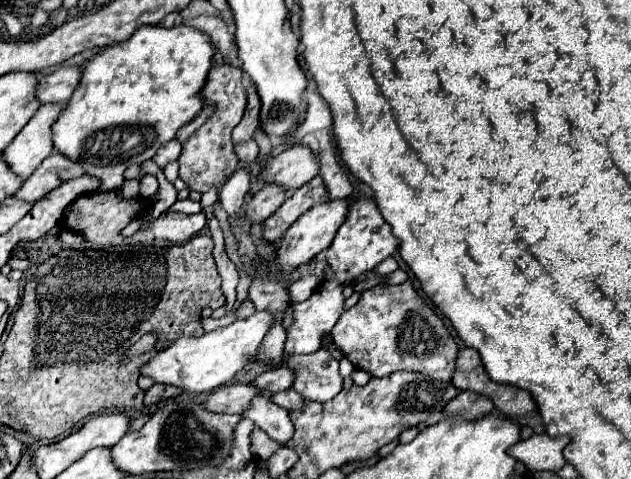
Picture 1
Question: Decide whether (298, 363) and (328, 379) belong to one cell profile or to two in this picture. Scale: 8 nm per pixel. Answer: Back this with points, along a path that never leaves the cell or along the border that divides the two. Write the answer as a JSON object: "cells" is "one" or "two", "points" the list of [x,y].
{"cells":"one","points":[[315,368]]}

